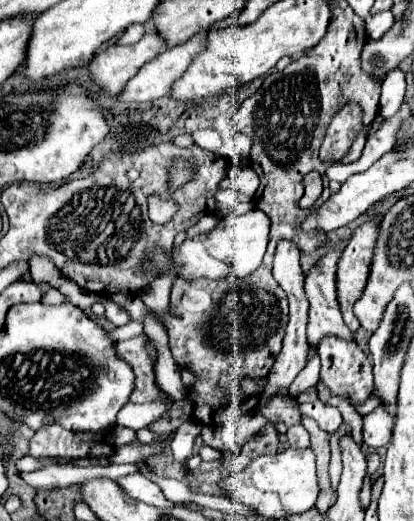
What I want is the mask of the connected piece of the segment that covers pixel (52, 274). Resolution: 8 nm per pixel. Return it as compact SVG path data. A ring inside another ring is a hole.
M32 258L30 262L30 274L32 274L32 282L48 282L50 286L58 288L66 278L60 274L60 270L52 264L52 260L48 258Z

